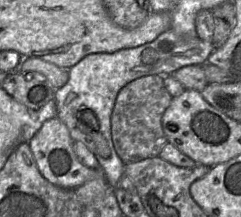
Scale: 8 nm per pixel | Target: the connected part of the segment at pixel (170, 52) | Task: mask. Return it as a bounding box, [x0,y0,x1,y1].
[55,29,215,189]

